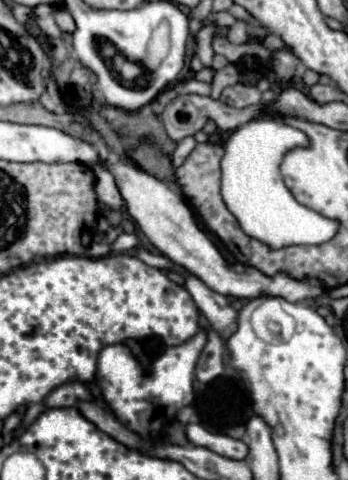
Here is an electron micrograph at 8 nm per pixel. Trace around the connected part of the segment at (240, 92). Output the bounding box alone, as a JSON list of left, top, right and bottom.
[220,83,262,107]

